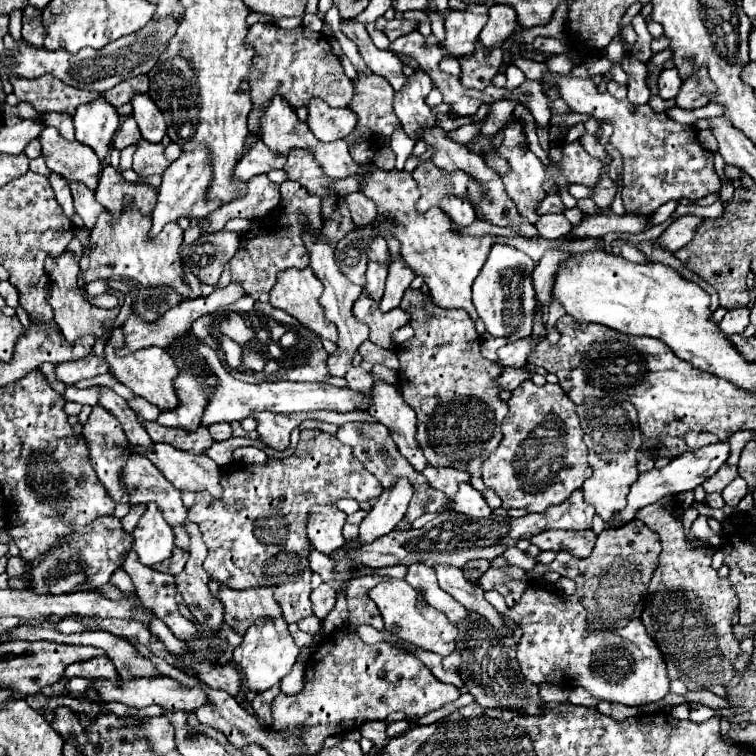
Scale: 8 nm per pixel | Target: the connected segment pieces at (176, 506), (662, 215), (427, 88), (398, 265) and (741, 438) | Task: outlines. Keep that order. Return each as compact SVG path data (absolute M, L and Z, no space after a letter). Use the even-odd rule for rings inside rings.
M130 453L126 465L122 467L122 487L128 491L132 503L142 503L142 499L148 499L152 503L158 503L158 508L162 511L164 519L172 527L175 533L175 545L188 549L188 535L182 527L182 521L186 519L186 507L180 499L180 491L174 491L174 487L170 487L170 481L164 479L164 475L150 463L150 459L146 459L140 453Z
M670 201L670 203L662 205L662 207L656 211L656 215L654 215L654 223L652 223L652 225L658 225L658 223L666 221L666 219L676 211L676 207L678 207L678 205L678 201Z
M416 69L414 75L408 77L402 91L398 91L394 95L394 113L398 115L402 129L412 139L416 139L418 127L436 125L436 115L424 103L424 99L432 91L432 87L434 85L430 83L430 77L422 69Z
M396 259L390 265L390 279L386 283L386 291L384 291L384 297L380 301L380 309L390 311L390 309L398 307L404 291L408 289L408 285L414 277L416 277L414 271L410 271L410 267L406 267L406 263L402 259Z
M740 431L740 433L734 433L728 443L730 443L730 457L728 457L728 463L730 465L736 465L738 463L741 451L744 445L752 439L752 433L750 431Z

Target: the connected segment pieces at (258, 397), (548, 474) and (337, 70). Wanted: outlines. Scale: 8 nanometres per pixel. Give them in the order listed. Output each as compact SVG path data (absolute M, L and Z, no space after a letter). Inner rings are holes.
M196 341L196 351L200 353L200 357L206 361L206 365L214 371L214 375L218 377L220 385L212 391L208 407L204 411L202 417L202 425L208 427L212 423L220 423L220 421L242 421L246 419L252 411L272 411L272 413L296 413L296 411L314 411L314 409L334 409L334 411L356 411L356 407L360 403L370 403L370 395L362 397L360 393L352 391L352 389L340 389L328 383L292 383L292 381L274 381L274 383L258 383L258 385L250 385L244 381L234 379L220 363L216 351L212 347L208 347L202 341Z
M530 379L516 387L508 399L508 415L502 423L502 441L494 453L490 453L482 463L482 479L488 487L492 487L502 499L504 509L526 509L526 511L544 511L550 505L562 503L574 489L582 487L582 483L592 475L592 467L588 465L588 449L582 441L584 433L580 429L580 419L576 415L576 405L568 399L562 387L546 383L536 387Z
M256 23L250 27L248 41L256 49L254 67L250 67L248 83L250 83L250 99L254 107L268 105L272 97L284 97L294 109L306 107L310 99L320 97L330 107L348 107L354 95L352 81L344 75L340 59L332 53L330 43L322 37L322 33L308 31L304 27L286 31L276 25Z

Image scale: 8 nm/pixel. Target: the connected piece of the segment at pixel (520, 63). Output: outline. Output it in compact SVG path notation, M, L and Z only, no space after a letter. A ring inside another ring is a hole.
M526 57L510 59L510 65L516 65L528 79L536 79L536 81L540 81L542 75L548 71L548 67L544 63L534 61L534 59L526 59Z

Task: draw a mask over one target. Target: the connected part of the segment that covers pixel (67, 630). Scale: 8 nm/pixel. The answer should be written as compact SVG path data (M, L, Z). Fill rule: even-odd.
M72 617L65 618L60 622L56 623L55 629L65 634L81 633L88 630L80 622Z

